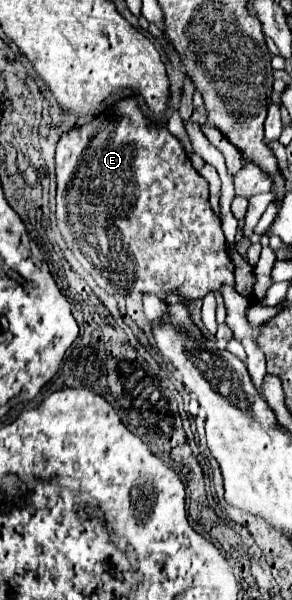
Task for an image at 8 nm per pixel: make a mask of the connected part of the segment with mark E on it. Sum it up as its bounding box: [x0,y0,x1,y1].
[56,98,266,394]

